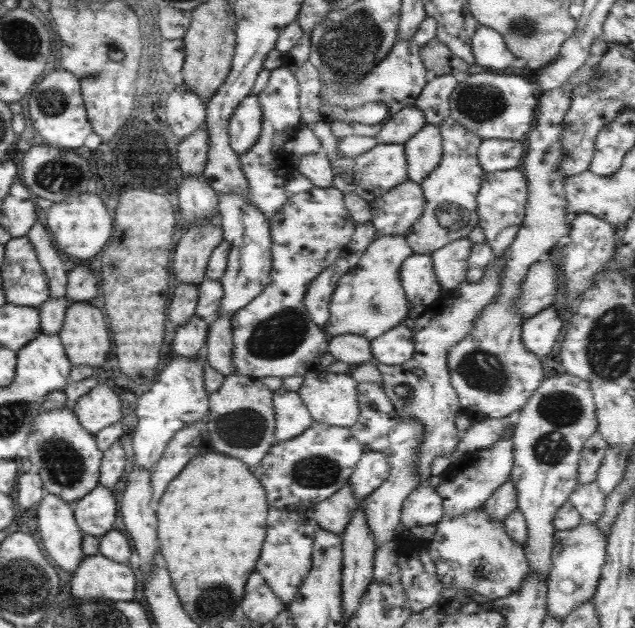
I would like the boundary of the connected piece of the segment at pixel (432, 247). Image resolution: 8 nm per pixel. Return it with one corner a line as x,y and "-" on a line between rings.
449,116
438,128
442,147
440,163
419,184
425,200
424,210
404,235
413,254
429,254
454,239
466,236
478,220
475,196
484,171
477,161
476,149
481,139

